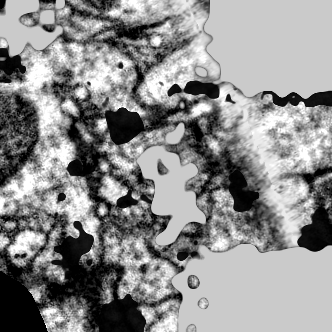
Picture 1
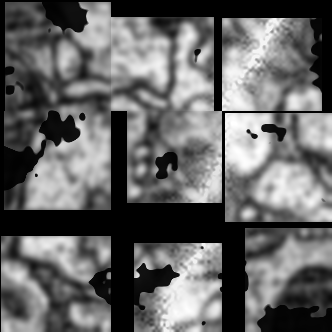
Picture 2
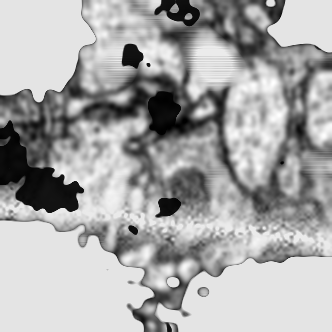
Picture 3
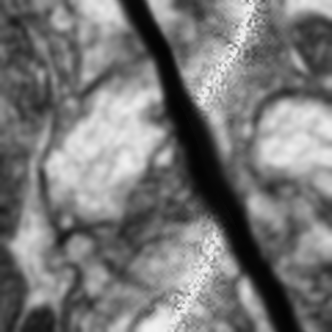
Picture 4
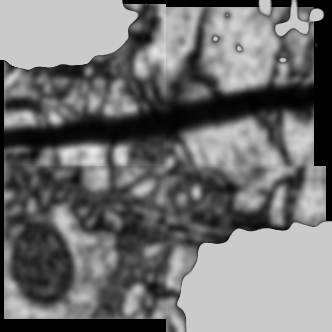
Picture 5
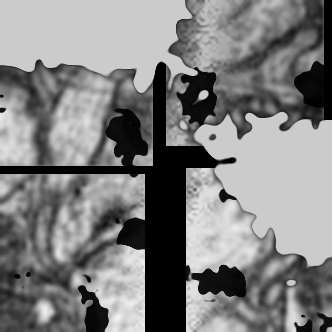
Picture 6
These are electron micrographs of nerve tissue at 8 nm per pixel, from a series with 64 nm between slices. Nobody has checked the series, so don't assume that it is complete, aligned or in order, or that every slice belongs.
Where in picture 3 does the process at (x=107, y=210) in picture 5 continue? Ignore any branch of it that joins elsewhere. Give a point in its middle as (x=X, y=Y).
(x=188, y=272)

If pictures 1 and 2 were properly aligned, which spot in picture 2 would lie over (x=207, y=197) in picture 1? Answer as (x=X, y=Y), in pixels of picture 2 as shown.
(x=150, y=117)

